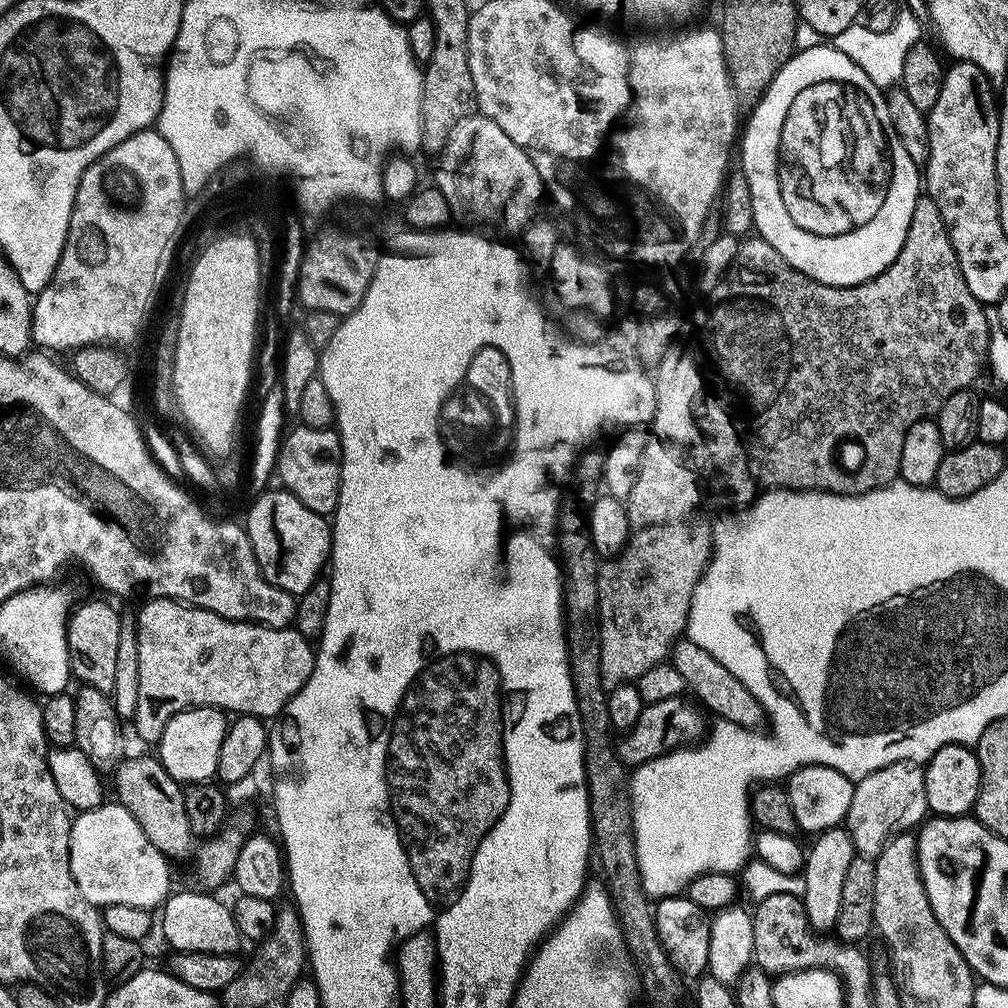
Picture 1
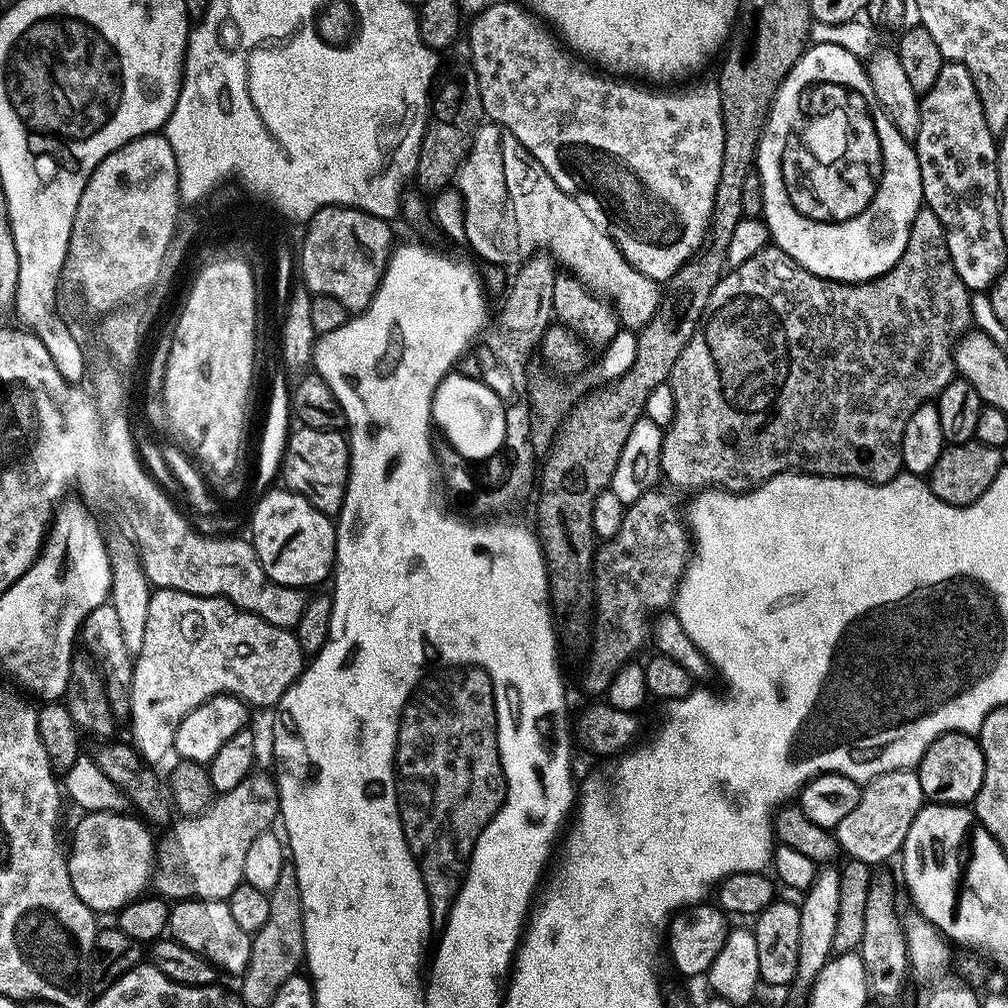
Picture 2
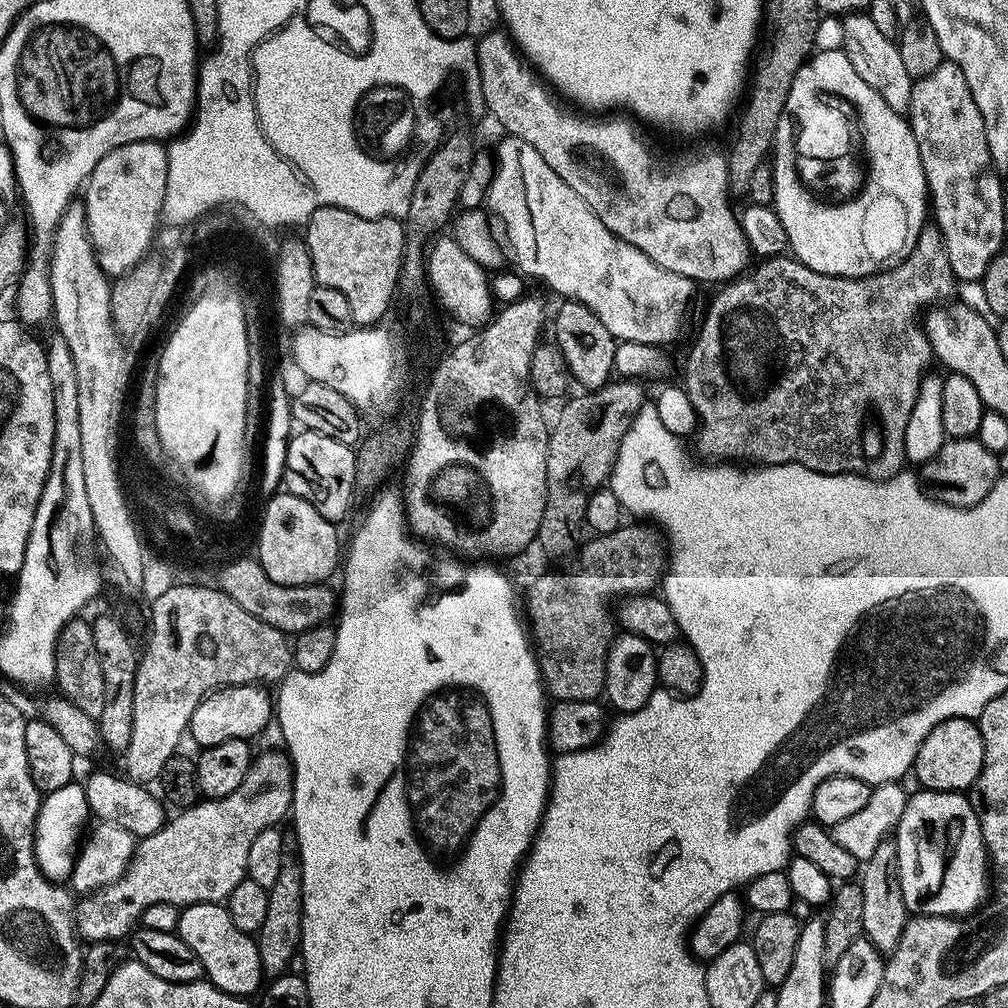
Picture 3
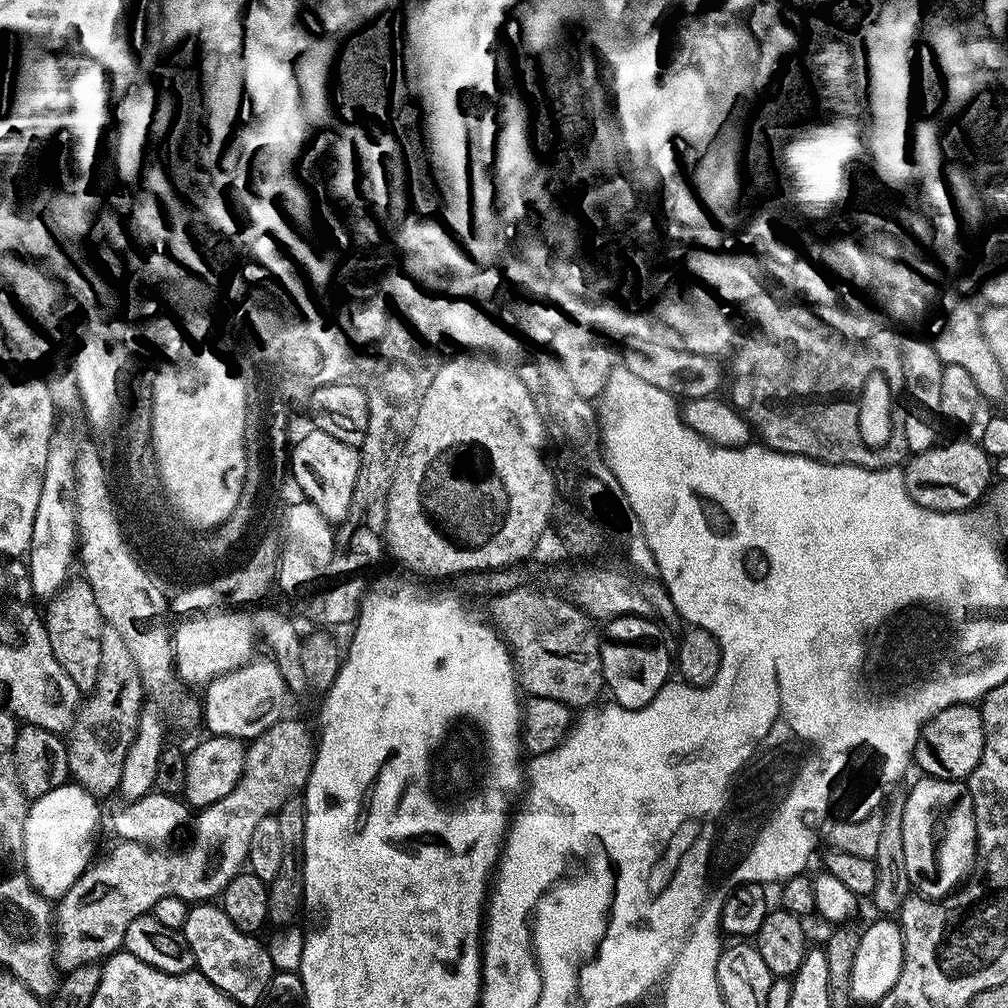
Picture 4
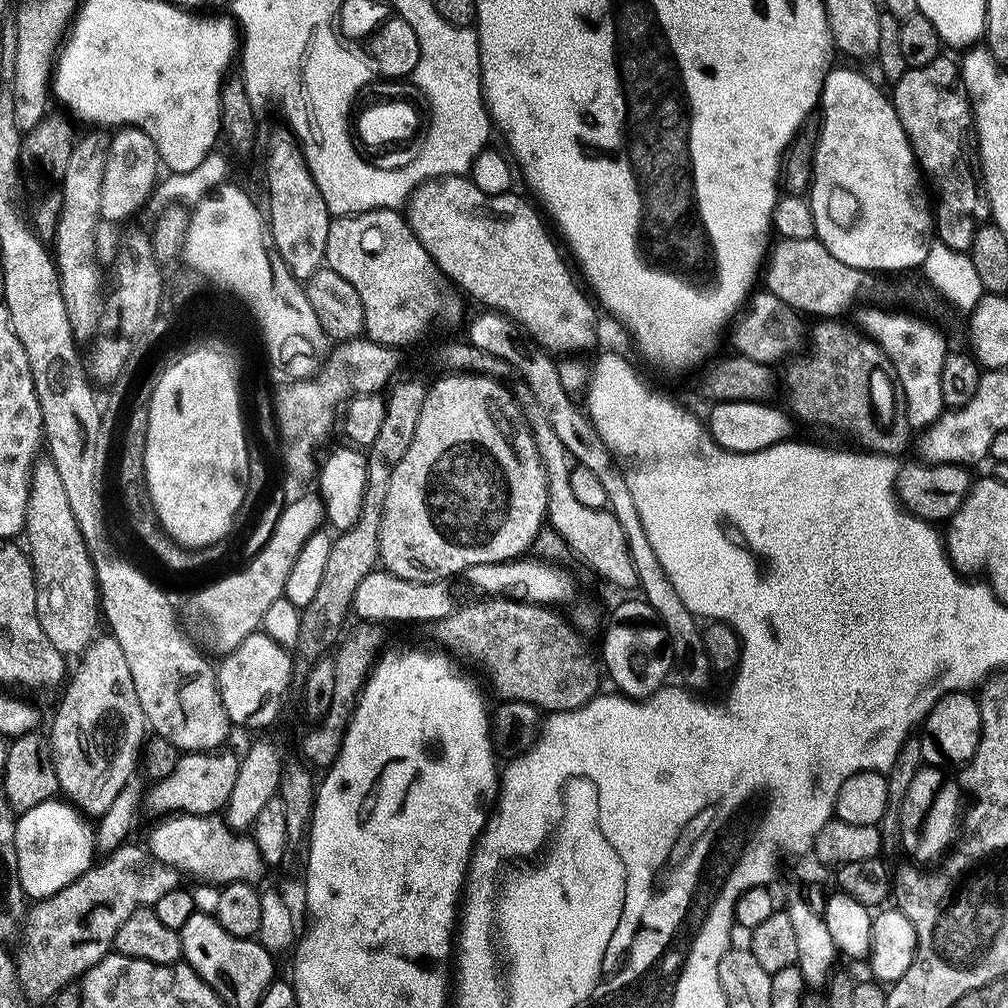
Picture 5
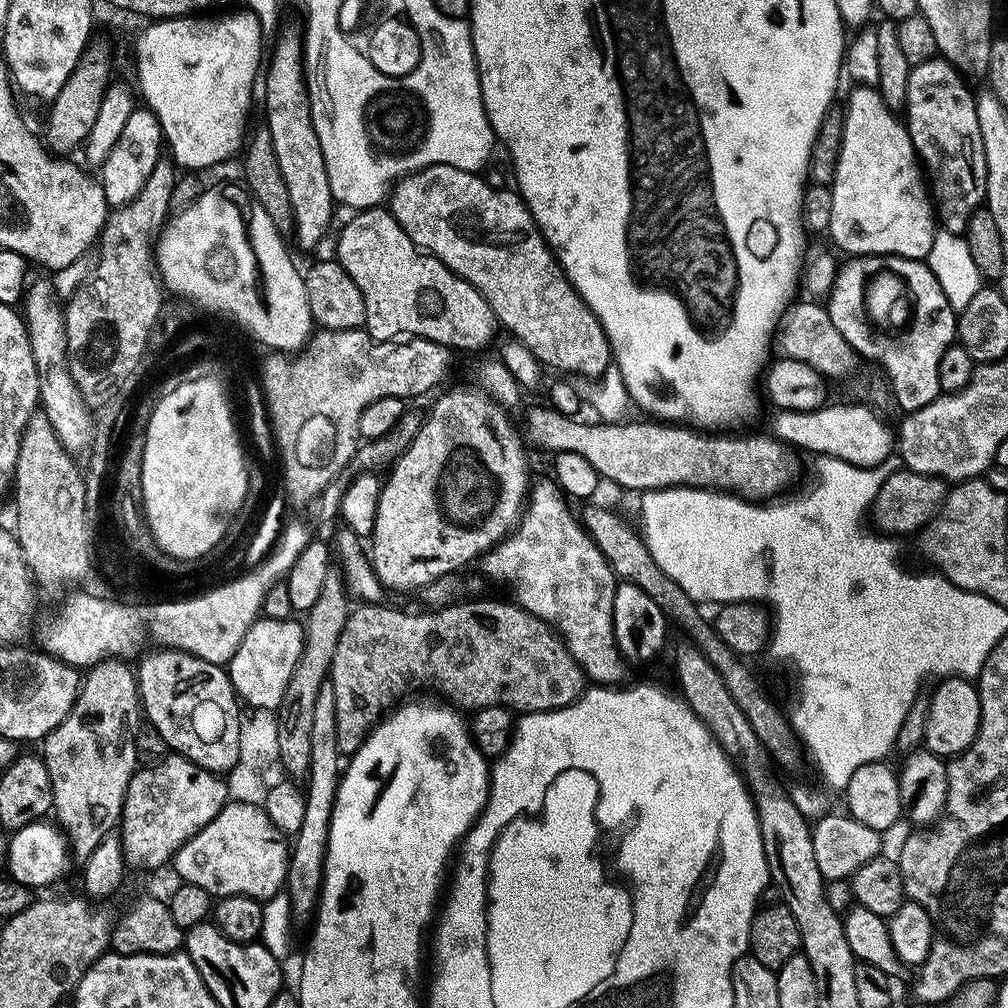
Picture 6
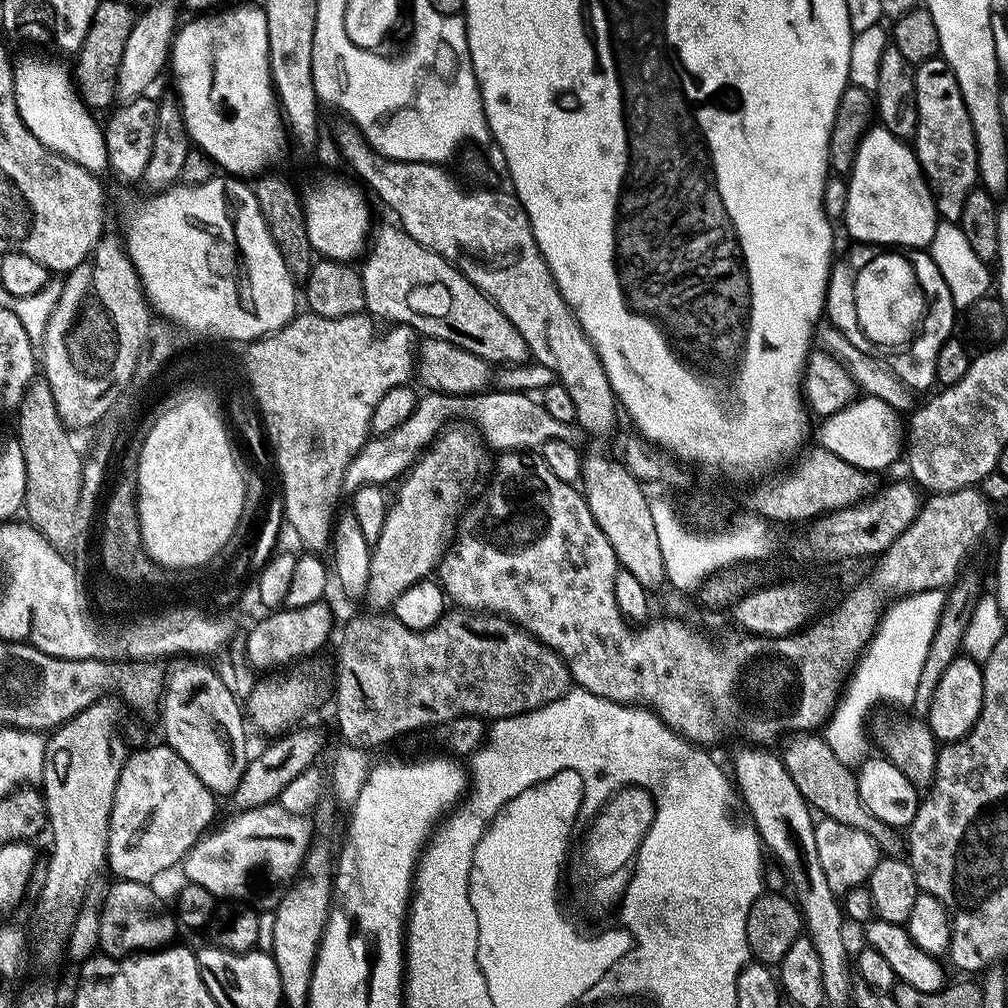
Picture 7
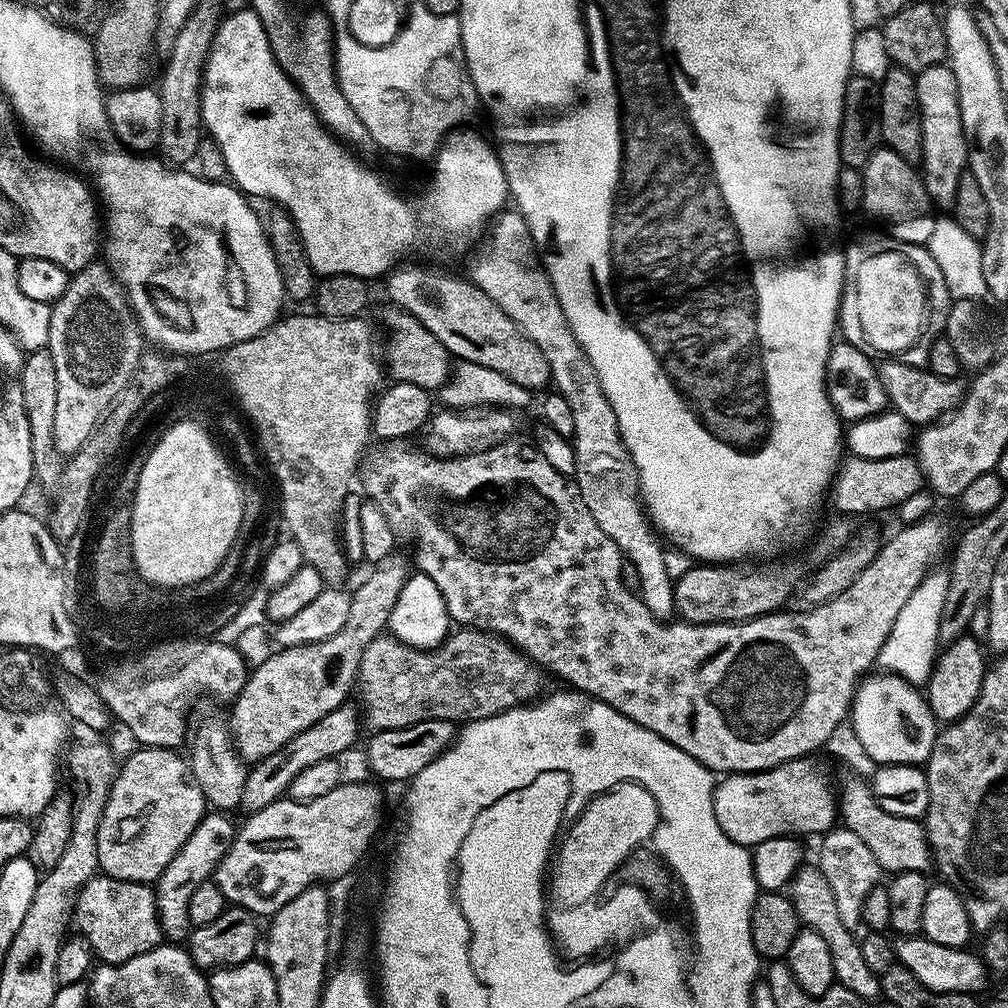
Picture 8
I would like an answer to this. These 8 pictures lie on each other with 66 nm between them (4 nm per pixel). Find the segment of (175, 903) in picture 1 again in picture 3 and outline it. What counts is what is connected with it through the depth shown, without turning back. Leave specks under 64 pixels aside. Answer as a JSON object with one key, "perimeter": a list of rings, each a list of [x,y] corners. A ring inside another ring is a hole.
{"perimeter":[[[195,904],[183,909],[180,913],[178,935],[186,942],[186,946],[190,946],[190,950],[194,950],[194,954],[198,954],[198,958],[204,967],[205,977],[218,990],[222,990],[231,996],[252,998],[255,997],[256,991],[259,993],[265,987],[266,973],[257,941],[251,935],[243,933],[242,930],[238,930],[237,926],[234,926],[231,914],[224,904]]]}

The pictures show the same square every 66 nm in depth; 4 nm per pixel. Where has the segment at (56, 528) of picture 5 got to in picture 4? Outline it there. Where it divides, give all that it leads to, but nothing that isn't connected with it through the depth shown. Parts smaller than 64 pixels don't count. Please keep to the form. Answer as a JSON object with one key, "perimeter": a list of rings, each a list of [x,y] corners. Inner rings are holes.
{"perimeter":[[[76,578],[51,597],[49,604],[52,605],[48,608],[48,616],[46,612],[46,627],[50,646],[54,646],[54,658],[62,662],[62,670],[70,674],[80,693],[95,693],[102,668],[102,638],[106,625],[95,602],[94,591],[84,578]]]}

